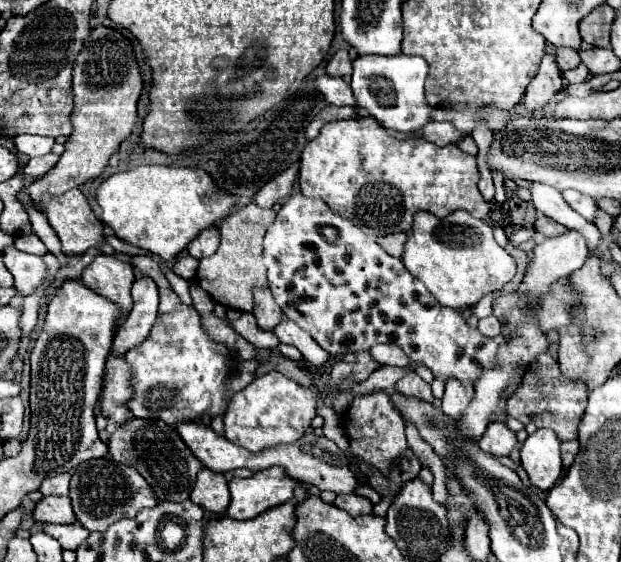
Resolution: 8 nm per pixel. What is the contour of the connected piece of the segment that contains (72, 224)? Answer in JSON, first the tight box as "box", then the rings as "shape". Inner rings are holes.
{"box":[44,188,106,256],"shape":[[[74,188],[74,190],[68,190],[66,194],[62,196],[48,196],[44,202],[44,214],[50,222],[50,226],[56,230],[60,242],[62,242],[62,252],[68,254],[68,256],[82,256],[88,248],[92,246],[100,246],[106,242],[106,236],[104,236],[104,224],[94,216],[86,196]]]}

